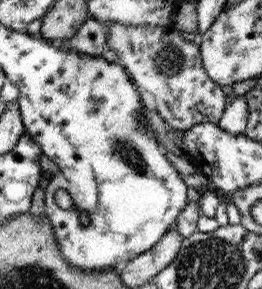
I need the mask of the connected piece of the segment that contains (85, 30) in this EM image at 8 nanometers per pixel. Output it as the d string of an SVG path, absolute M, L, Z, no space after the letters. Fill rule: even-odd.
M88 19L82 23L74 38L59 43L60 46L86 55L102 55L108 43L108 29L104 23L96 19Z

